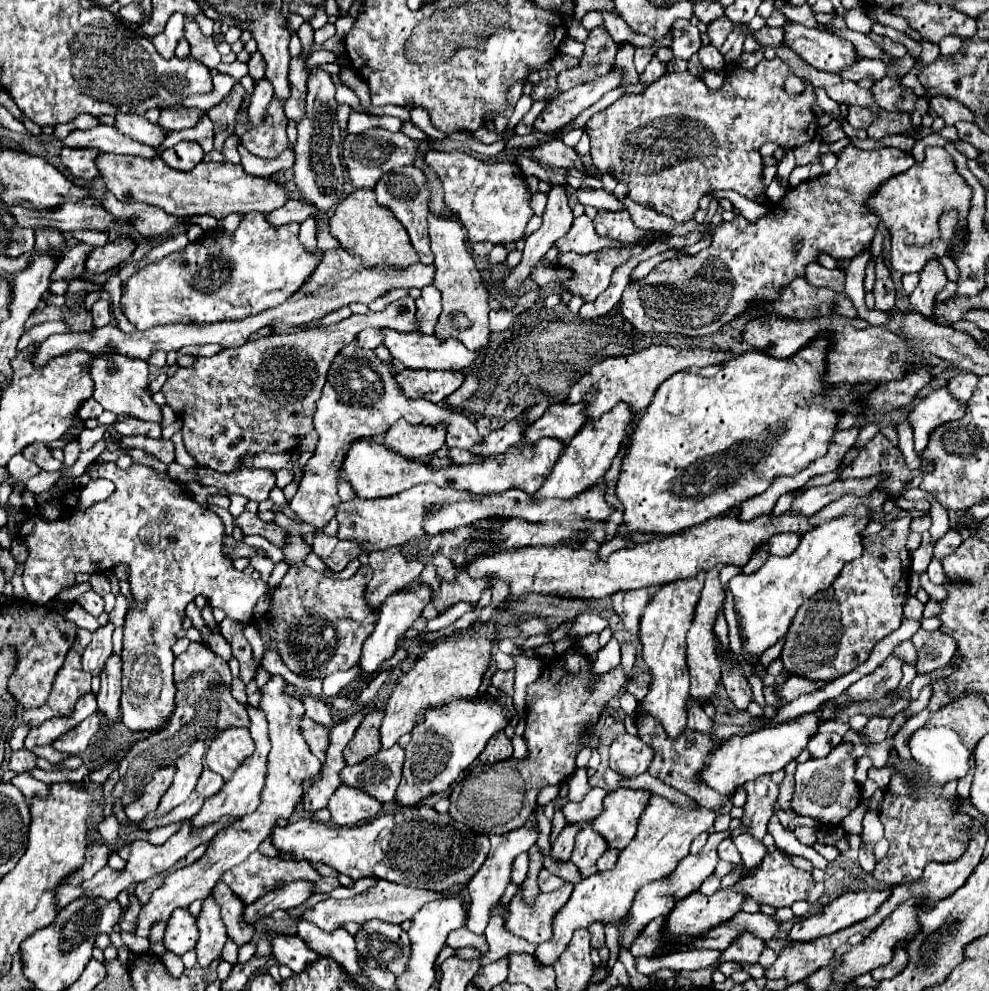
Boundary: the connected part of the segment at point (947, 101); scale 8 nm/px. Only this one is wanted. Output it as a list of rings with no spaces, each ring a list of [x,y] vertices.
[[[939,94],[929,100],[929,106],[937,112],[937,116],[941,116],[945,120],[945,126],[953,126],[959,120],[973,122],[973,114],[969,114],[969,110],[961,102],[955,102],[953,98]]]

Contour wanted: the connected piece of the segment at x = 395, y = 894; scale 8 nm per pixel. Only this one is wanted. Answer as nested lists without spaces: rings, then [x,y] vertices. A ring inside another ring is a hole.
[[[379,880],[377,886],[369,888],[367,892],[347,898],[347,900],[335,900],[335,898],[327,898],[323,902],[317,902],[315,906],[311,906],[309,910],[305,910],[305,914],[299,920],[311,922],[315,924],[319,930],[323,932],[333,932],[337,928],[341,928],[347,922],[369,922],[369,920],[381,920],[381,922],[389,922],[389,924],[401,924],[405,920],[411,920],[413,914],[431,898],[441,898],[441,894],[429,892],[429,890],[417,890],[417,888],[409,888],[403,884],[395,884],[395,882],[387,882],[387,880]]]

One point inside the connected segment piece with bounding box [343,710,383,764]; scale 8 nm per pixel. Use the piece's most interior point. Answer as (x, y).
(365, 743)

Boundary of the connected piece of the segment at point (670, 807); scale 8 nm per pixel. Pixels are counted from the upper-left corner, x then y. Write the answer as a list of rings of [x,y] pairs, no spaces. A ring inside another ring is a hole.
[[[651,794],[645,812],[639,818],[635,838],[631,840],[631,844],[627,848],[623,848],[619,852],[617,868],[607,870],[607,872],[597,872],[589,878],[583,878],[579,884],[575,884],[569,902],[553,916],[553,924],[551,924],[553,936],[547,942],[537,946],[537,950],[533,954],[535,960],[541,966],[553,966],[559,960],[559,956],[565,952],[565,948],[569,946],[575,930],[589,928],[593,922],[609,926],[609,924],[615,924],[621,918],[625,918],[633,904],[635,894],[645,884],[667,878],[677,868],[681,858],[685,858],[689,854],[689,846],[691,846],[693,838],[699,836],[701,832],[707,832],[713,826],[715,818],[717,818],[717,814],[713,810],[707,810],[701,806],[695,810],[681,808],[657,794]]]

